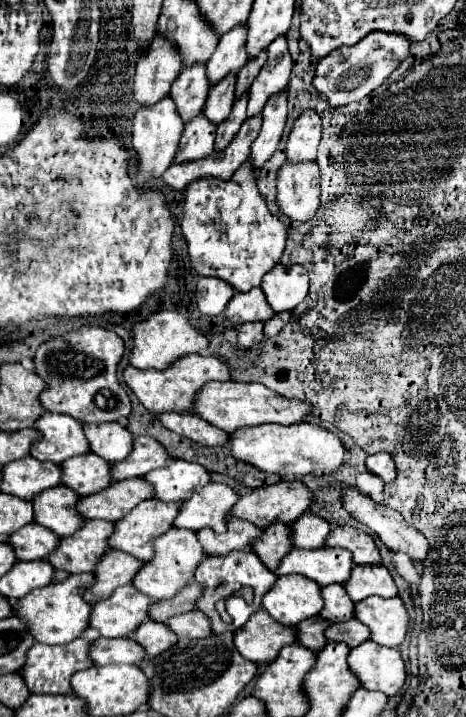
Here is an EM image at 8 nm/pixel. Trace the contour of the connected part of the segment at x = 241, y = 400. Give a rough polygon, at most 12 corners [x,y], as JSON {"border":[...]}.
{"border":[[210,382],[196,414],[228,434],[312,414],[256,382]]}

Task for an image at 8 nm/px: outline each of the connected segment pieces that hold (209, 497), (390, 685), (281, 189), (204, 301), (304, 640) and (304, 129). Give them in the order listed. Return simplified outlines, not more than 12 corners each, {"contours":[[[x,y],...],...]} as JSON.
{"contours":[[[212,482],[180,504],[174,526],[222,534],[240,494]],[[372,640],[348,664],[366,690],[396,696],[406,682],[400,650]],[[284,162],[276,202],[300,222],[320,204],[316,162]],[[202,276],[196,304],[202,314],[226,310],[234,290],[218,278]],[[322,616],[296,626],[300,644],[322,650],[328,644],[324,632],[330,622]],[[304,110],[286,144],[290,162],[316,160],[322,120]]]}

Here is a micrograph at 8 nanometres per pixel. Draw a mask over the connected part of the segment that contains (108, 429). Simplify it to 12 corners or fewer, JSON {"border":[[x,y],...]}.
{"border":[[118,422],[84,424],[90,450],[112,464],[134,446]]}

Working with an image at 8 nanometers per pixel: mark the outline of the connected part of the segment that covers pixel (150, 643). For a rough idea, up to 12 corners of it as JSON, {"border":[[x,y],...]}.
{"border":[[146,620],[132,638],[148,656],[158,656],[178,642],[166,624]]}

